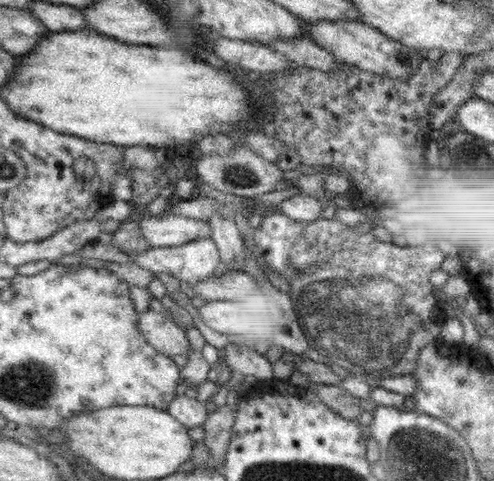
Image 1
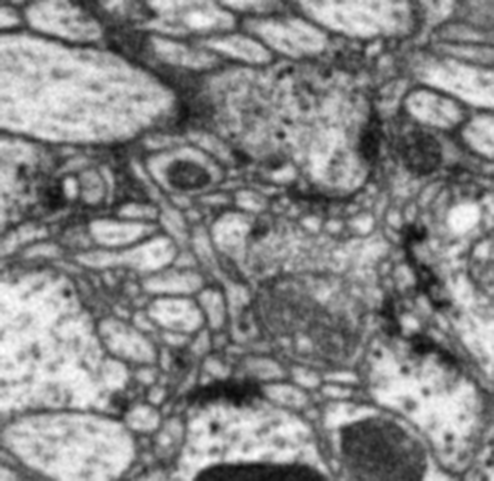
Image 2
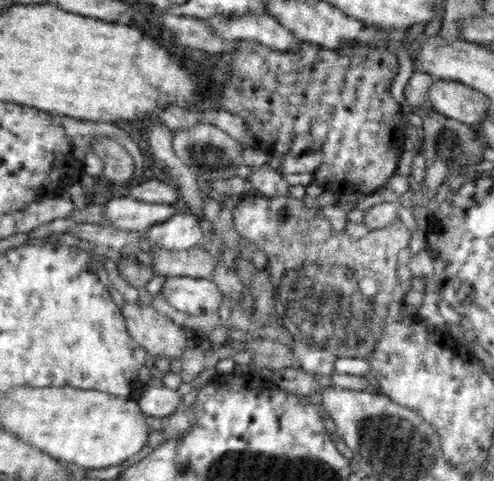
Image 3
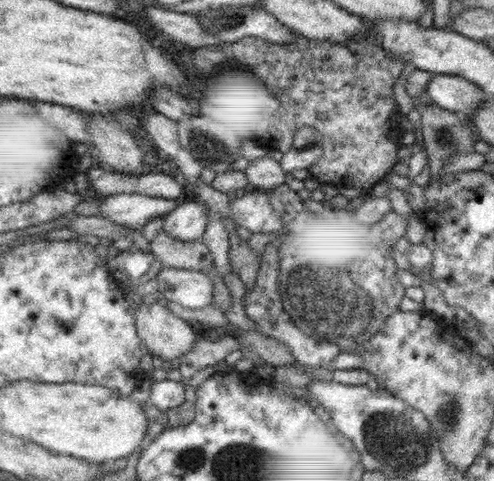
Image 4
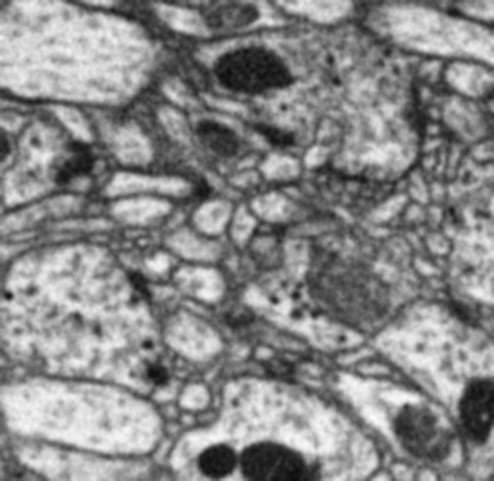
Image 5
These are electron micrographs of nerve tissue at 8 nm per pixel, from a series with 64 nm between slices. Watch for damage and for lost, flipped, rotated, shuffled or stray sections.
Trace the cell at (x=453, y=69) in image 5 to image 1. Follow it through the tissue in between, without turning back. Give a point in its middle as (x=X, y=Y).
(x=476, y=117)

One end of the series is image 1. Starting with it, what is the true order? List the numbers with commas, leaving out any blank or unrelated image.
1, 2, 3, 4, 5

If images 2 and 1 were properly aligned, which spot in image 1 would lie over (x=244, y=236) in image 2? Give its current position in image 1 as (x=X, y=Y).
(x=287, y=240)

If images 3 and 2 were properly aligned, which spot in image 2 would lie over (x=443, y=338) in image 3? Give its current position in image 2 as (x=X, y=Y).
(x=424, y=343)

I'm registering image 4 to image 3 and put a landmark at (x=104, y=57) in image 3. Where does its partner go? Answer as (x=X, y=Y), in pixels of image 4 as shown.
(x=104, y=51)

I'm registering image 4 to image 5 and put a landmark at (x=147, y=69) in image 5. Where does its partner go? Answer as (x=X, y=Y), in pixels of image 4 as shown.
(x=128, y=72)

